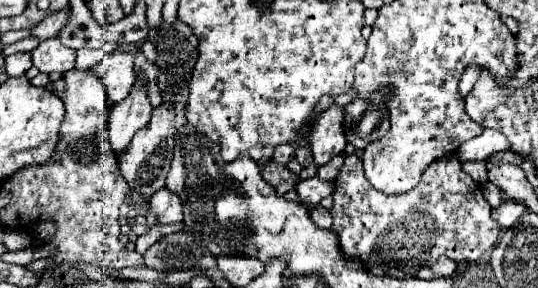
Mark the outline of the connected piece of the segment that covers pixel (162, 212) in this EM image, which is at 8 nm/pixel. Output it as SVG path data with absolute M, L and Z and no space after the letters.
M166 187L156 191L156 195L152 195L150 199L152 211L158 217L158 223L168 225L168 223L180 223L182 221L182 203L180 197L172 191L168 191Z

